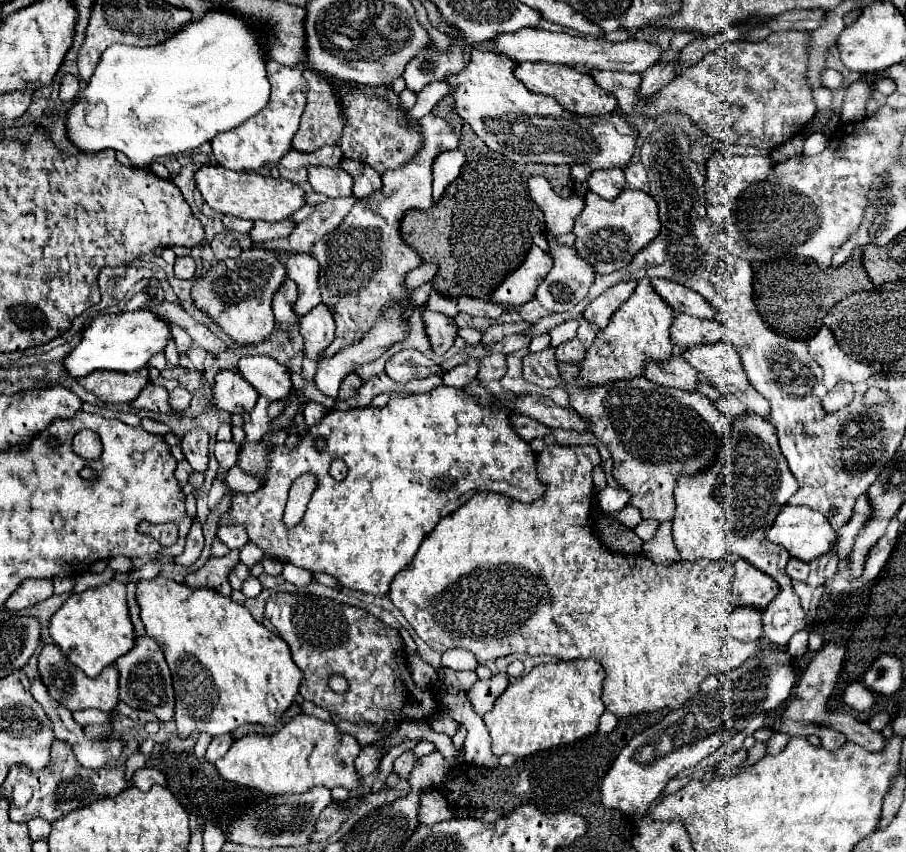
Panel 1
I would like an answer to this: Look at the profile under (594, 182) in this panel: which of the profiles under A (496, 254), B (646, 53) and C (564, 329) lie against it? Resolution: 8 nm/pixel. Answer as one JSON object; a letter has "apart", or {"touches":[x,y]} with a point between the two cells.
{"A":"apart","B":"apart","C":"apart"}

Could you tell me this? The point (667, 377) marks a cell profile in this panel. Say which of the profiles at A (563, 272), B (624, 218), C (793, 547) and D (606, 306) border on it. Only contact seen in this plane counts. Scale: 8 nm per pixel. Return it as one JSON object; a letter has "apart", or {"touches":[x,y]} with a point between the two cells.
{"A":"apart","B":"apart","C":"apart","D":"apart"}

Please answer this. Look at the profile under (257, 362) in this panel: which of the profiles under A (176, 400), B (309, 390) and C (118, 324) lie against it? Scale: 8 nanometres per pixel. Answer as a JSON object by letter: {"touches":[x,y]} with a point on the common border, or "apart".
{"A":"apart","B":{"touches":[291,380]},"C":"apart"}

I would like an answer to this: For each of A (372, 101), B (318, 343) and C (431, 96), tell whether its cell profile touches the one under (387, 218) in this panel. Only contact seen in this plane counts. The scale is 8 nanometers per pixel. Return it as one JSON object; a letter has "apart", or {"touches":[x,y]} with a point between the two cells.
{"A":{"touches":[414,154]},"B":{"touches":[334,325]},"C":{"touches":[424,115]}}

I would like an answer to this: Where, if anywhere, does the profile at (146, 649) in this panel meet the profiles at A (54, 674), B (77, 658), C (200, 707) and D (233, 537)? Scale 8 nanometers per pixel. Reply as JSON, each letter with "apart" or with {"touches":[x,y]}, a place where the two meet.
{"A":{"touches":[118,680]},"B":{"touches":[127,651]},"C":{"touches":[169,670]},"D":"apart"}

